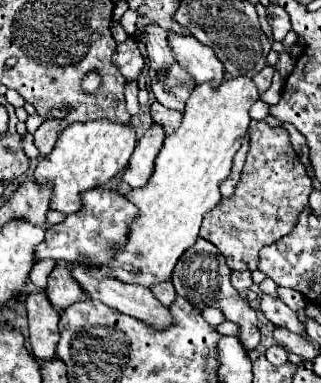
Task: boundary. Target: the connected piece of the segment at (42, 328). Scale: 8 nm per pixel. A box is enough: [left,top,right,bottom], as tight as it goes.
[27,290,59,360]

